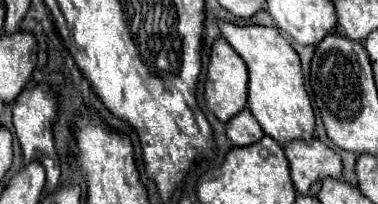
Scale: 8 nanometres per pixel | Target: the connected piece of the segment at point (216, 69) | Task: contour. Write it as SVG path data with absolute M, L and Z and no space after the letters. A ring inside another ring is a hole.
M218 39L212 45L210 53L210 69L208 69L208 81L206 81L206 93L204 93L208 109L220 119L230 121L232 115L238 115L248 105L248 69L244 59L230 47L228 41Z

